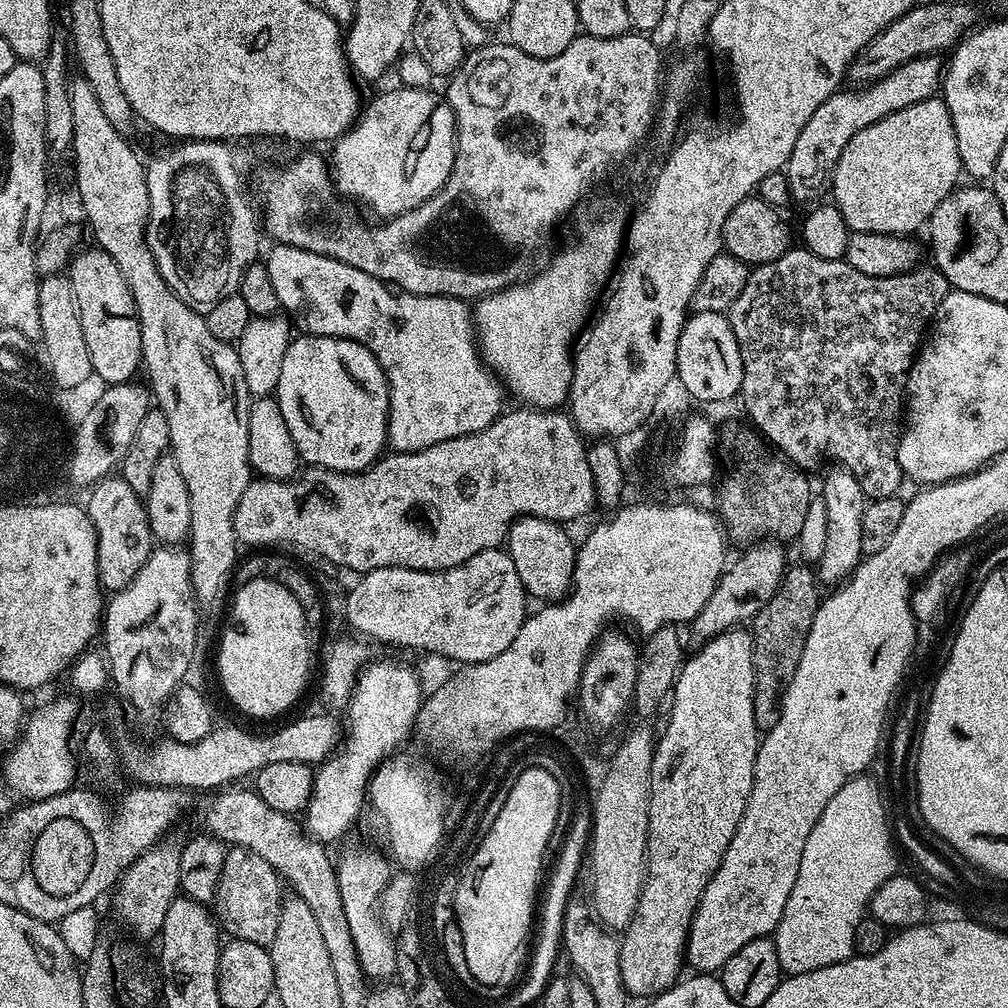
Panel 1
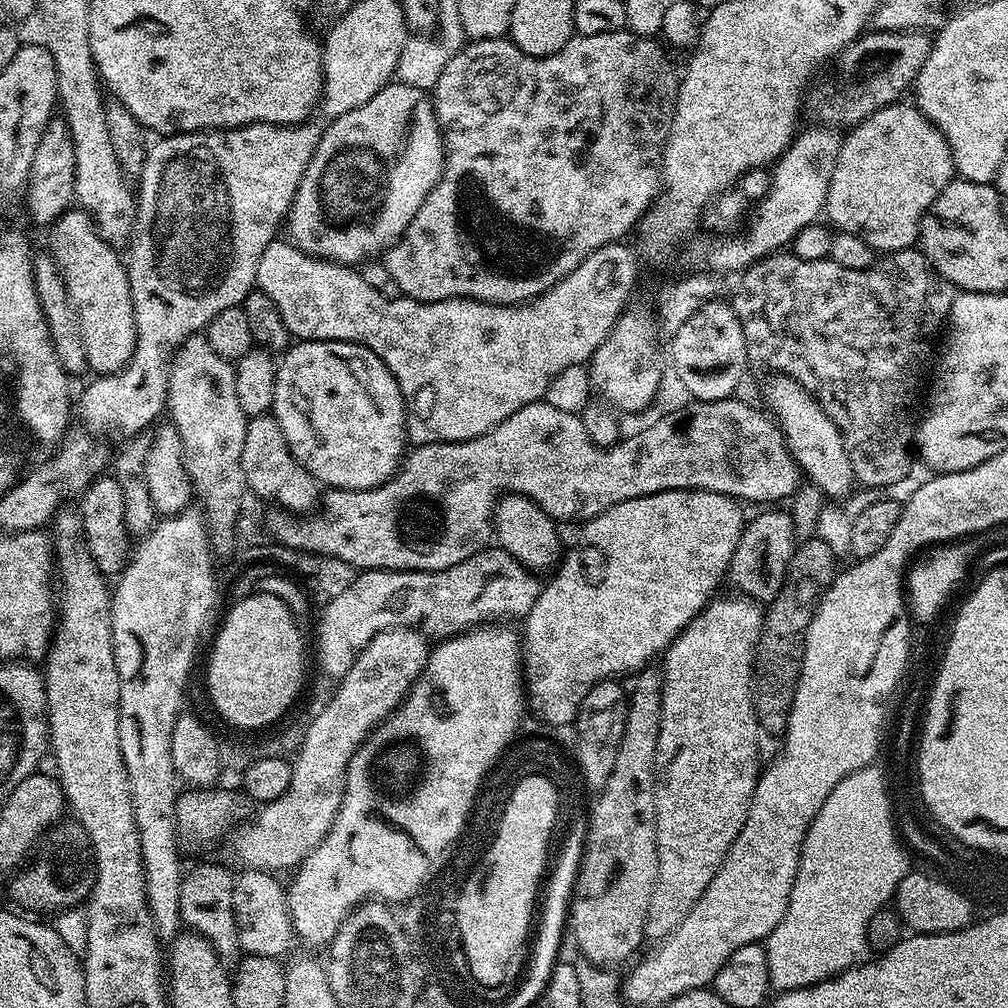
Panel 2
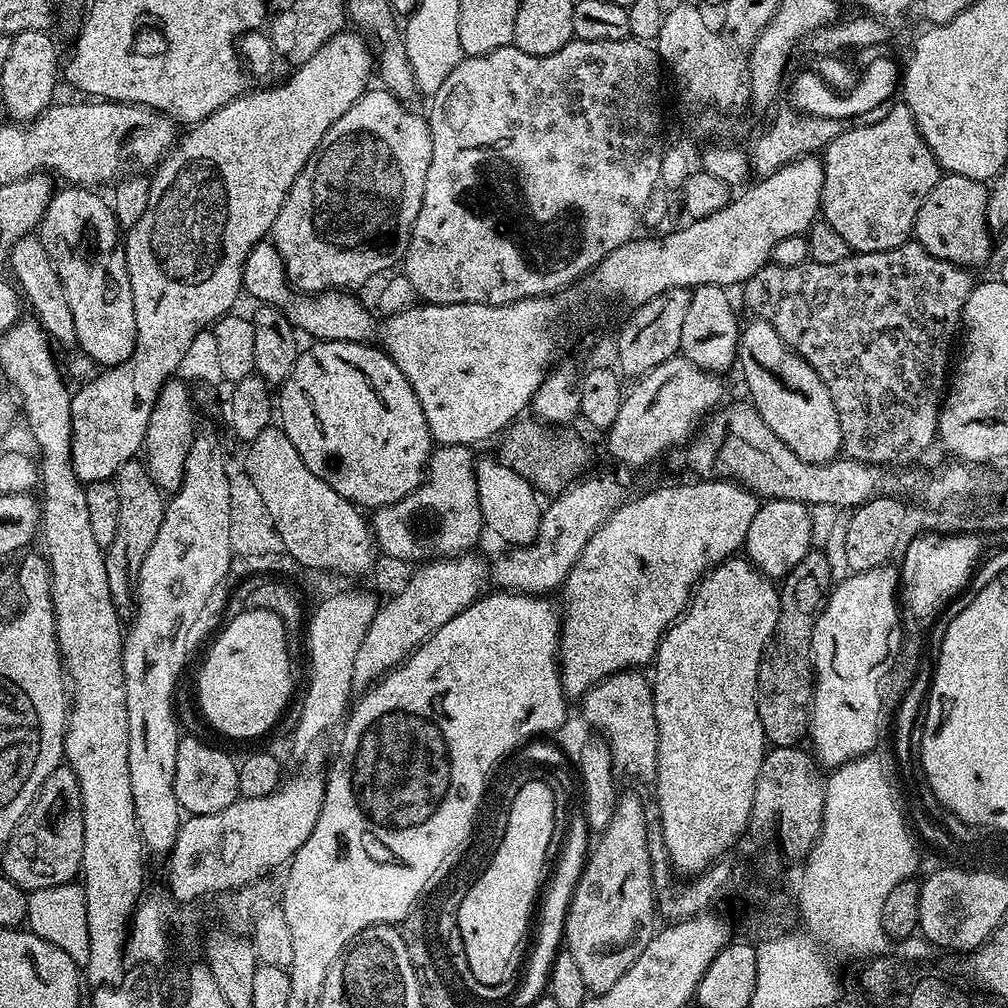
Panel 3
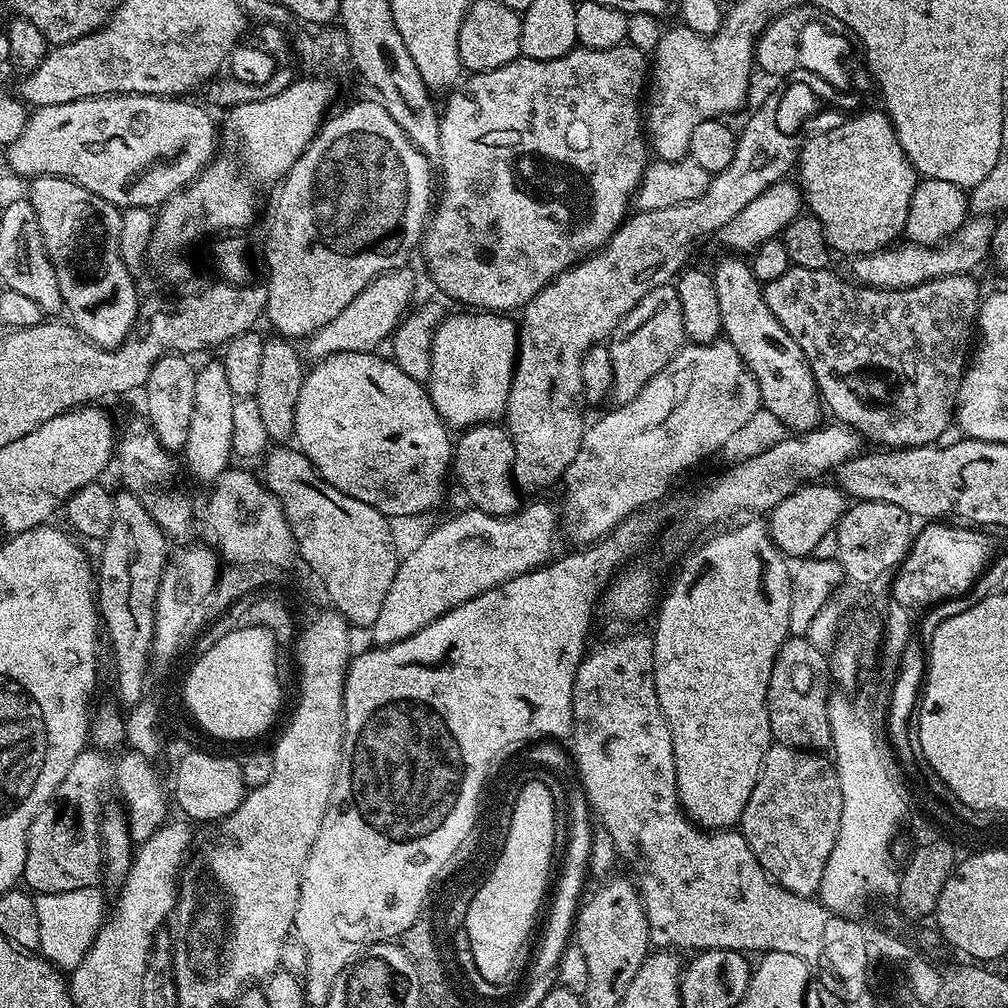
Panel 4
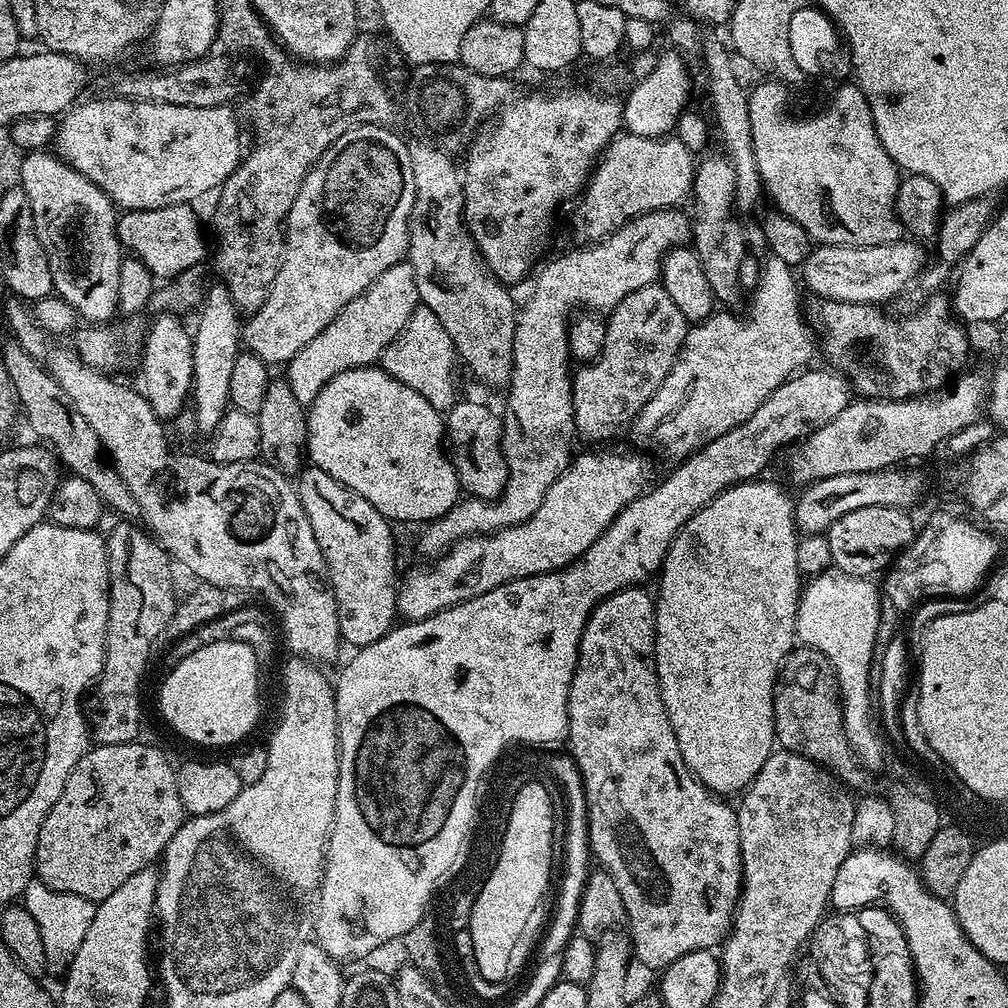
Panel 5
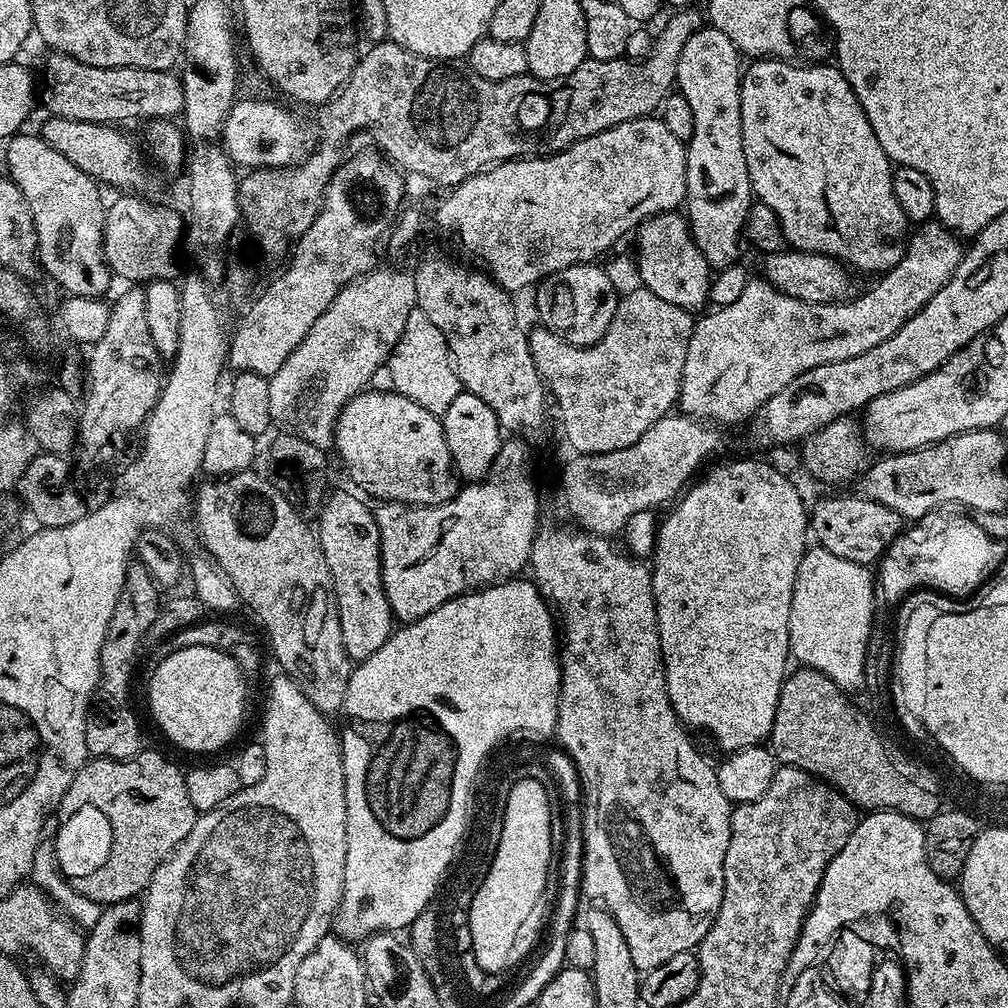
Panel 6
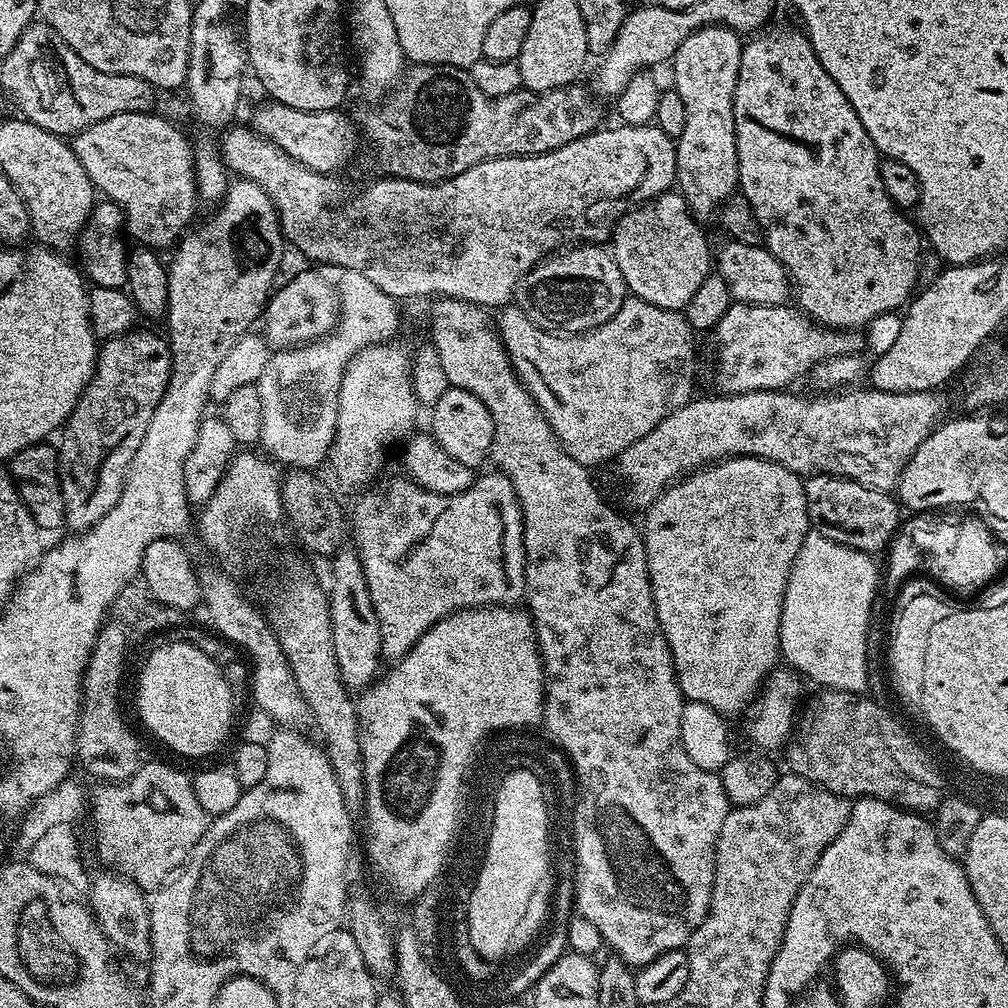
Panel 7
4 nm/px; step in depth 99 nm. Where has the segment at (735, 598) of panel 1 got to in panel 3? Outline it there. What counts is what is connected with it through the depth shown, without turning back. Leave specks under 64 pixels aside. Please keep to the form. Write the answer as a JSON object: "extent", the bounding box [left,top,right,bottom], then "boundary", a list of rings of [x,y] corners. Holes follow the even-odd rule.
{"extent":[743,499,814,577],"boundary":[[[765,499],[746,530],[743,551],[747,559],[763,576],[786,577],[802,558],[814,548],[811,538],[811,514],[809,505],[789,500]],[[748,552],[748,553],[747,553]],[[777,576],[777,577],[776,577]]]}

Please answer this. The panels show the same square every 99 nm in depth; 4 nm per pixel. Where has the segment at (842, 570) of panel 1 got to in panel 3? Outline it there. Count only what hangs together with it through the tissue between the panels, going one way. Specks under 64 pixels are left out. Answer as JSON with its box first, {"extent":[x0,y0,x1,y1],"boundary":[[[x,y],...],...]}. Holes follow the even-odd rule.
{"extent":[738,318,844,464],"boundary":[[[752,318],[749,321],[749,324],[745,323],[740,329],[738,368],[744,371],[744,380],[748,383],[749,394],[752,395],[750,397],[752,407],[758,410],[762,422],[766,422],[766,426],[770,426],[770,430],[774,430],[774,434],[778,434],[778,438],[782,438],[782,442],[786,442],[786,446],[790,446],[790,450],[794,450],[794,454],[798,454],[798,458],[802,458],[806,462],[814,462],[815,464],[828,464],[830,461],[837,459],[844,447],[844,443],[842,442],[842,426],[838,422],[838,410],[834,410],[834,398],[830,398],[830,390],[826,390],[826,382],[822,382],[815,370],[797,352],[793,352],[791,348],[788,348],[786,342],[782,342],[782,338],[774,330],[774,326],[770,326],[768,322],[759,318]]]}

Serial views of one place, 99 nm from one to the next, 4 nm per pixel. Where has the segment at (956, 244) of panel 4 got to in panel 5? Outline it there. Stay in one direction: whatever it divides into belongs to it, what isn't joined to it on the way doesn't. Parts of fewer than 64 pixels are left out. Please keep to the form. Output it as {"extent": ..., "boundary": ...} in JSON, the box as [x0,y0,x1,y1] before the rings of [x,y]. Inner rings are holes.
{"extent":[802,238,925,305],"boundary":[[[901,238],[894,244],[851,248],[848,244],[821,244],[802,265],[802,284],[813,292],[813,297],[855,304],[887,305],[887,300],[904,292],[912,283],[921,279],[925,271],[924,252],[917,241]]]}

